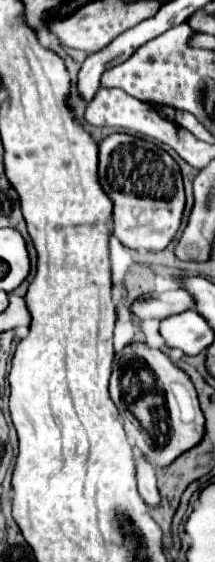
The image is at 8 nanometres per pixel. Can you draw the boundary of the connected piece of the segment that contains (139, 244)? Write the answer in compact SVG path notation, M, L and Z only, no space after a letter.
M113 133L99 143L99 181L105 183L105 193L113 201L113 235L125 247L135 251L163 251L171 243L181 227L185 193L179 165L163 149L141 137Z

